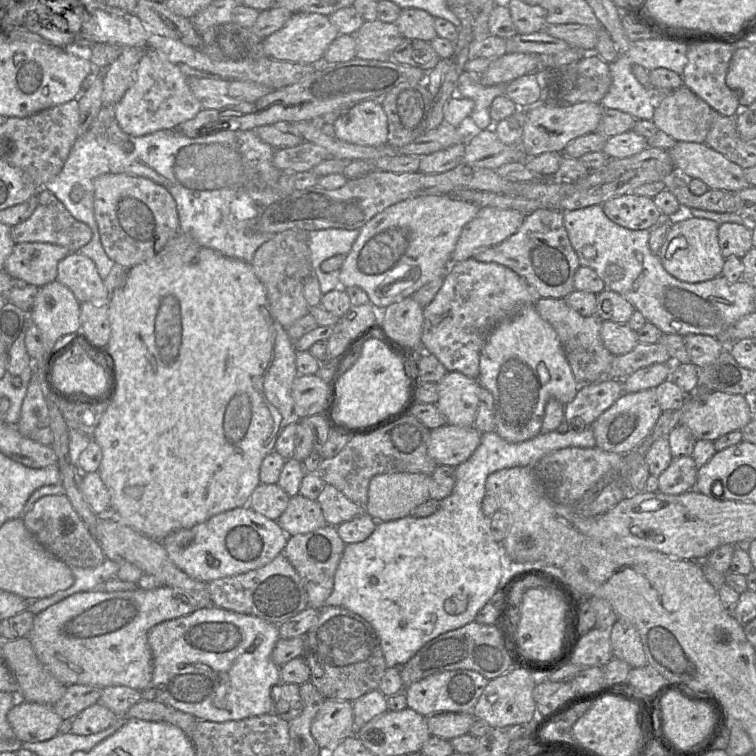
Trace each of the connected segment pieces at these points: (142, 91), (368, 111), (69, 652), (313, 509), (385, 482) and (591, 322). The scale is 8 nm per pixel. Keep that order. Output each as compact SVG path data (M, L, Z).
M153 49L143 50L135 82L113 108L120 129L135 137L176 129L183 122L194 118L202 109L189 88L188 77L177 65Z
M381 100L359 102L333 122L336 138L357 145L378 146L387 143L388 123Z
M161 586L153 590L126 590L117 592L107 592L107 591L89 591L80 592L71 595L70 597L64 599L63 601L48 607L46 610L38 613L34 617L33 627L31 632L27 636L31 642L31 645L35 651L38 660L42 665L62 684L69 685L90 685L100 687L102 689L111 686L127 686L136 690L143 690L151 686L152 672L153 672L153 662L152 662L152 652L148 644L148 632L155 625L179 618L182 616L187 616L193 613L196 608L188 603L188 598L182 594L175 593L175 590L169 586Z
M300 494L290 497L277 522L288 536L310 533L327 525L319 503Z
M387 473L374 476L368 486L368 499L365 512L374 522L391 521L409 516L420 504L430 499L430 475L422 473Z
M538 298L535 302L535 308L541 318L555 329L577 382L584 385L604 379L614 355L604 346L601 339L603 320L596 315L582 316L570 307L564 299Z

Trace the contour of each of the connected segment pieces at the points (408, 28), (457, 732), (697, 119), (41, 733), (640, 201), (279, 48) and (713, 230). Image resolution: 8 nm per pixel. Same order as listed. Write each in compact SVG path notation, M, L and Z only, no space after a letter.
M402 9L394 24L406 39L430 42L437 37L434 17L421 9Z
M437 713L426 718L431 736L448 741L469 734L469 729L475 721L471 713Z
M683 85L657 101L652 121L676 141L704 143L712 118L713 109Z
M18 700L7 720L22 743L42 742L55 737L62 723L52 706Z
M627 193L602 204L607 217L631 230L651 229L665 219L653 198Z
M294 13L285 25L263 39L263 52L276 60L300 64L318 64L329 45L340 35L329 16L317 13Z
M680 215L673 219L658 256L664 269L673 277L688 283L711 280L722 273L725 258L718 242L719 225L710 219Z

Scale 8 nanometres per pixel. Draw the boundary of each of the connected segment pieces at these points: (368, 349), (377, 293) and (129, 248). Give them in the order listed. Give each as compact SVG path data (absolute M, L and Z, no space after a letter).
M370 339L359 348L354 363L334 383L329 420L342 430L363 429L402 407L408 395L408 382L404 361L381 341Z
M451 195L420 196L387 207L359 229L359 235L340 268L340 287L362 288L378 311L412 296L423 285L445 275L452 264L451 255L462 228L478 214L479 209L475 204Z
M108 173L95 178L94 215L107 256L126 269L156 256L180 232L174 198L166 188L144 177Z

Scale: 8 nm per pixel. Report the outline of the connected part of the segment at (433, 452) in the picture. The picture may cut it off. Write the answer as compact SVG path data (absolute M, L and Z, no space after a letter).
M446 424L430 430L428 454L437 465L458 466L479 446L482 432L474 426Z

